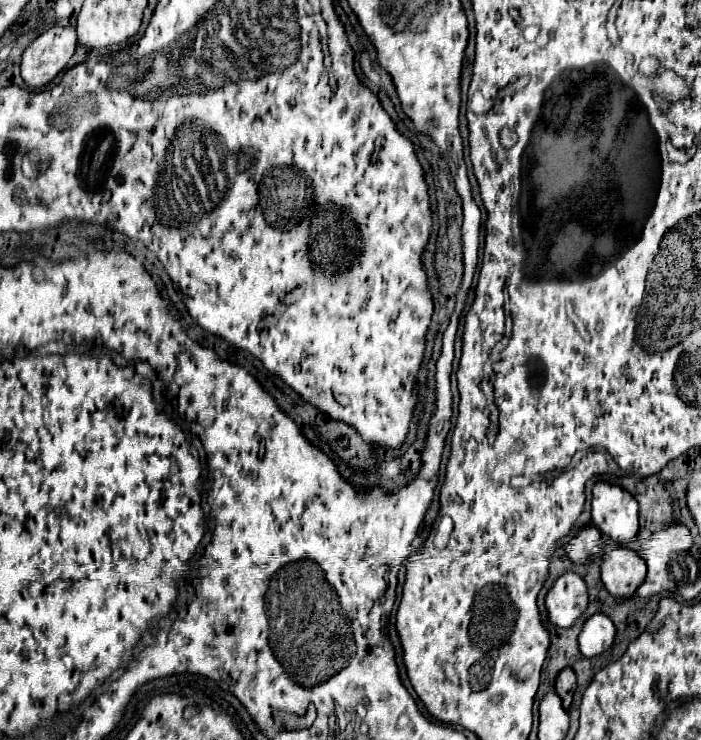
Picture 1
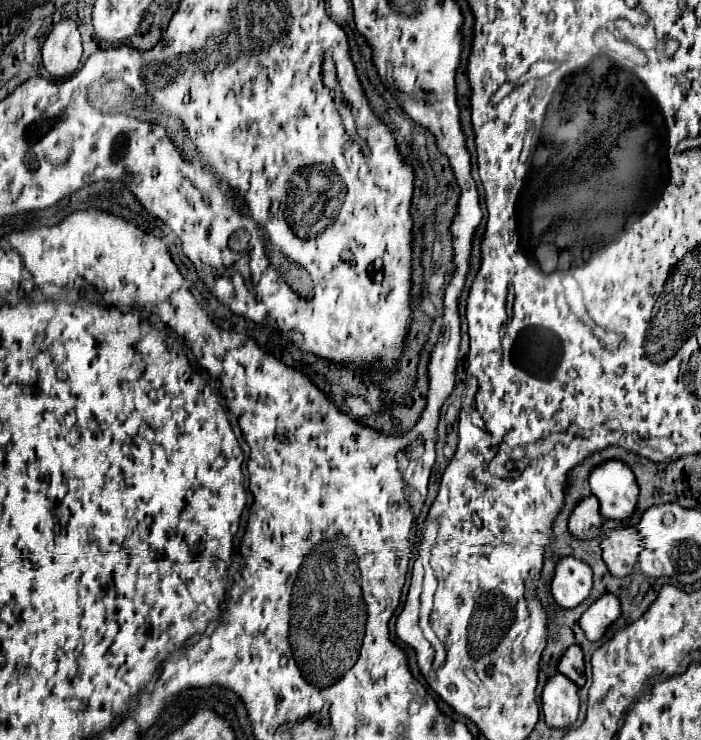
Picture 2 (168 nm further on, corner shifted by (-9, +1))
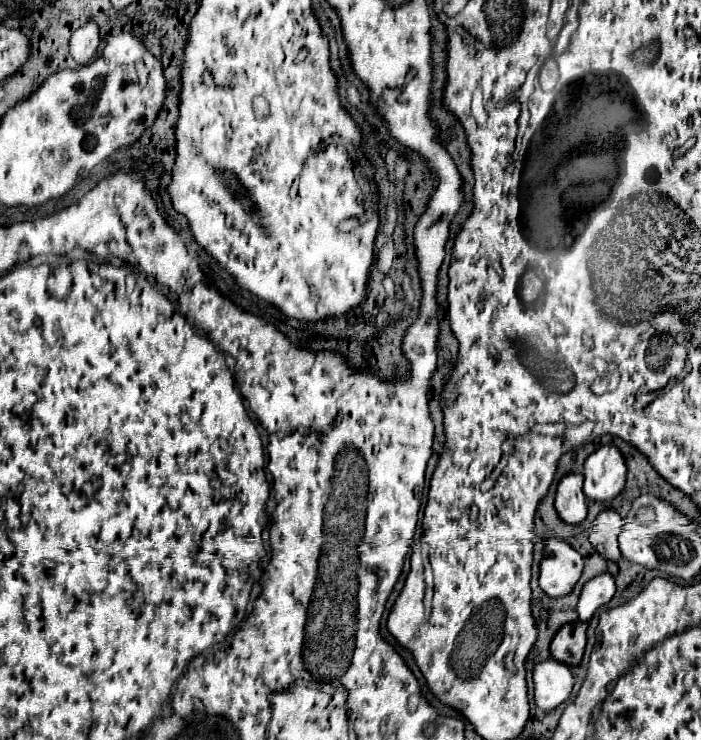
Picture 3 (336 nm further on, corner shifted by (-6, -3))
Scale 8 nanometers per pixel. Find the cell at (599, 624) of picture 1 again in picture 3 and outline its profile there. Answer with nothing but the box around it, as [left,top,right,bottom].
[576,572,616,622]

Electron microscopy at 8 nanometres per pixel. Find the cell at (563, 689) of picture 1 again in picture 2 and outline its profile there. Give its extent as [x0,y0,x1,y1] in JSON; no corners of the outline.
[557,644,585,686]

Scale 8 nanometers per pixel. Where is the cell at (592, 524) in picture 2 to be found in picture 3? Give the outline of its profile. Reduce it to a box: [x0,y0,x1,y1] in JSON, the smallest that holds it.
[556,474,588,524]

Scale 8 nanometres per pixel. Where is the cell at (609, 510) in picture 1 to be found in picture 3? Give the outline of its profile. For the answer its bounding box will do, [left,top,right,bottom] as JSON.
[584,446,626,502]

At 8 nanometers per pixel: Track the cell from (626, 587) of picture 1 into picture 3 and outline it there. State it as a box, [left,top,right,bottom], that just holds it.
[590,510,624,562]

